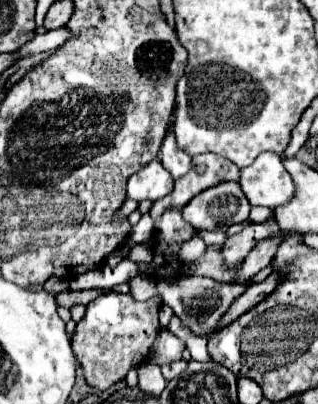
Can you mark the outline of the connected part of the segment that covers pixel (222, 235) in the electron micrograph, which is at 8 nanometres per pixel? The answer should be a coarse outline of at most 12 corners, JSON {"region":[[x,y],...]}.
{"region":[[202,231],[208,245],[224,245],[226,231]]}

